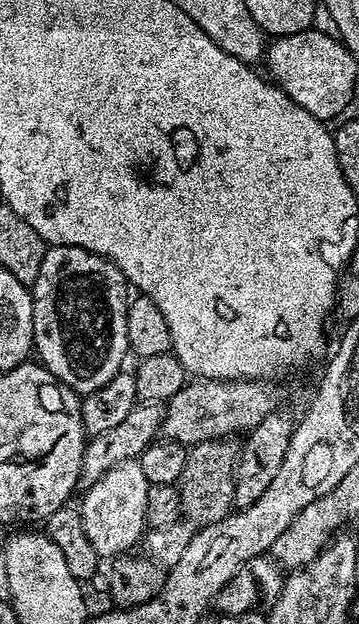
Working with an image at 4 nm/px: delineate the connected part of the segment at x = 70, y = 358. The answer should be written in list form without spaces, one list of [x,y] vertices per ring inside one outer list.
[[[55,245],[46,248],[43,255],[43,267],[39,267],[39,279],[35,279],[35,283],[31,286],[33,294],[33,347],[40,364],[45,366],[47,371],[51,371],[51,375],[55,375],[57,380],[64,383],[68,389],[73,389],[79,395],[94,393],[99,391],[101,387],[107,383],[111,383],[111,379],[115,379],[115,375],[122,372],[121,365],[127,358],[129,353],[129,344],[127,343],[127,307],[131,300],[131,289],[127,284],[124,275],[119,271],[119,267],[114,261],[107,257],[100,257],[86,249],[80,249],[77,245]]]

